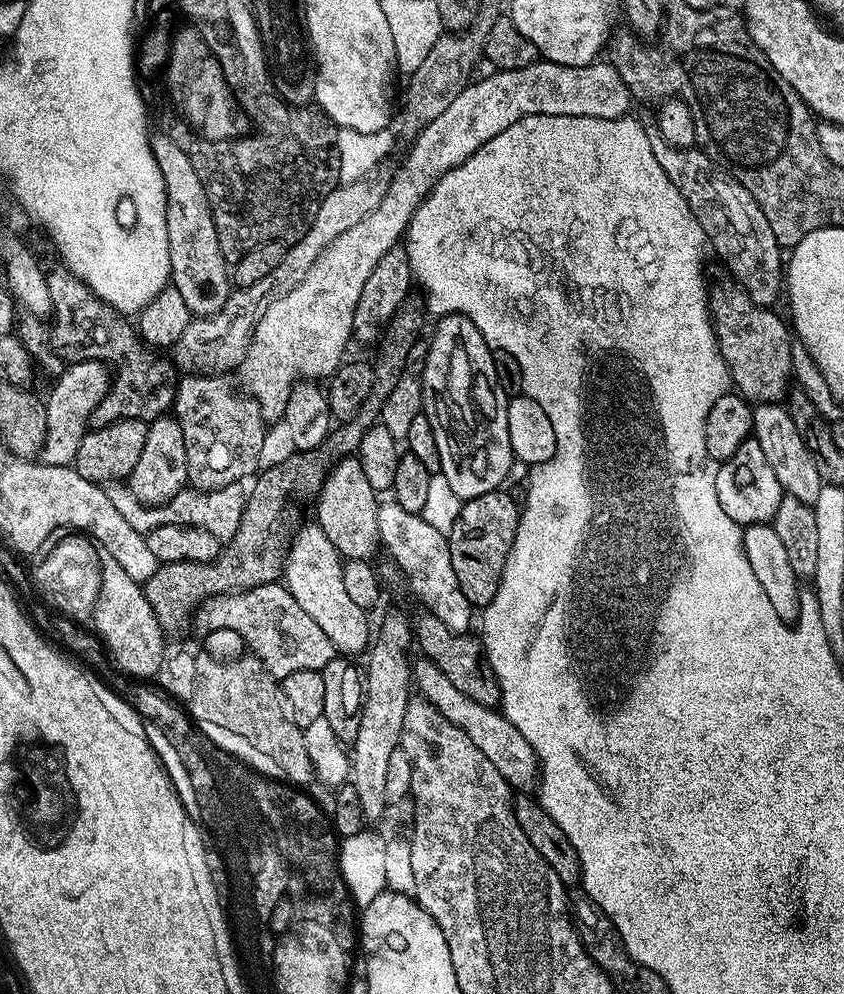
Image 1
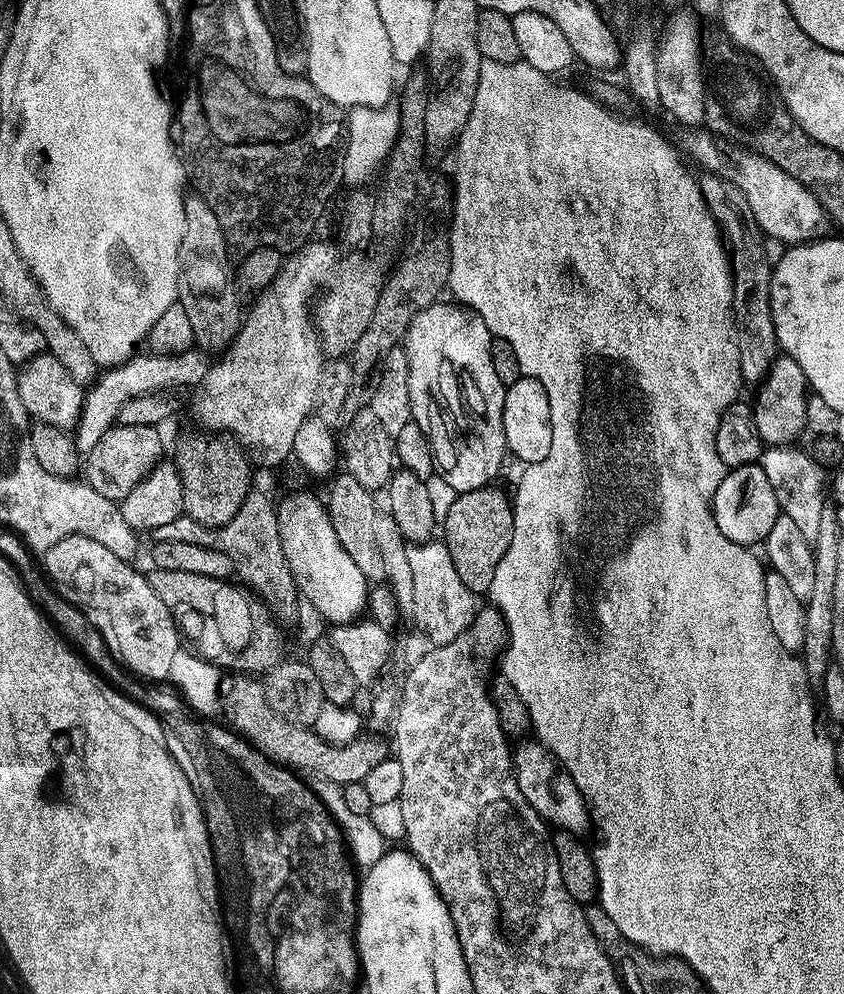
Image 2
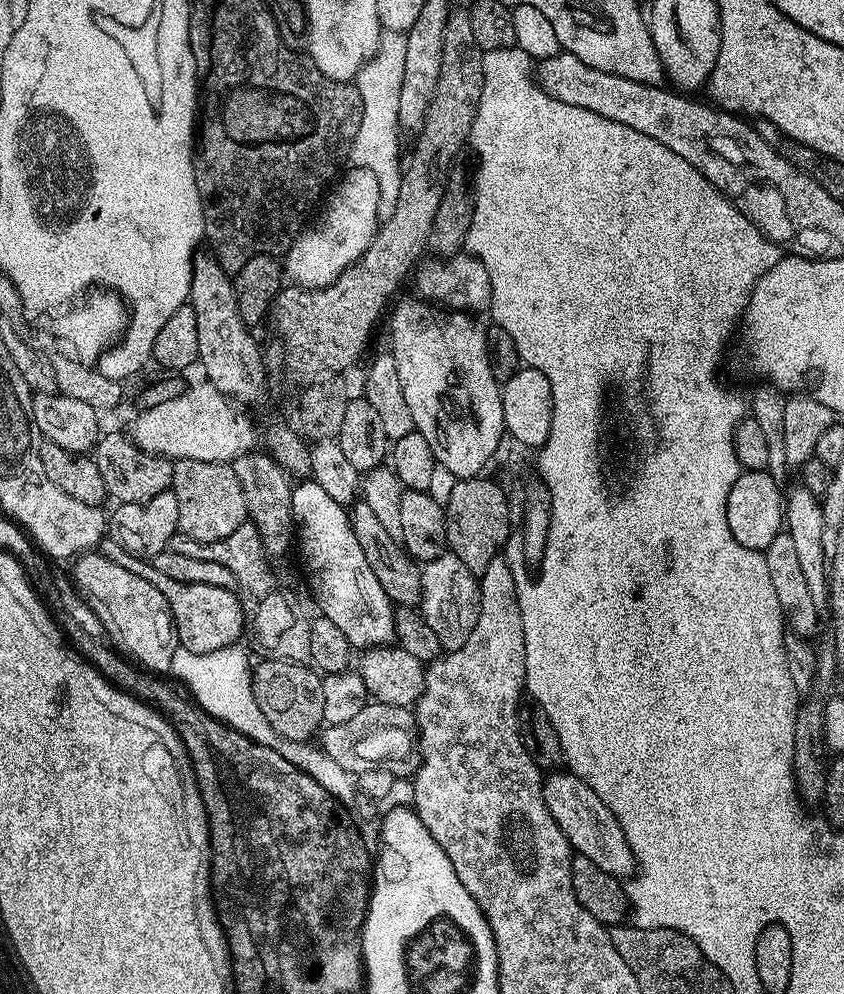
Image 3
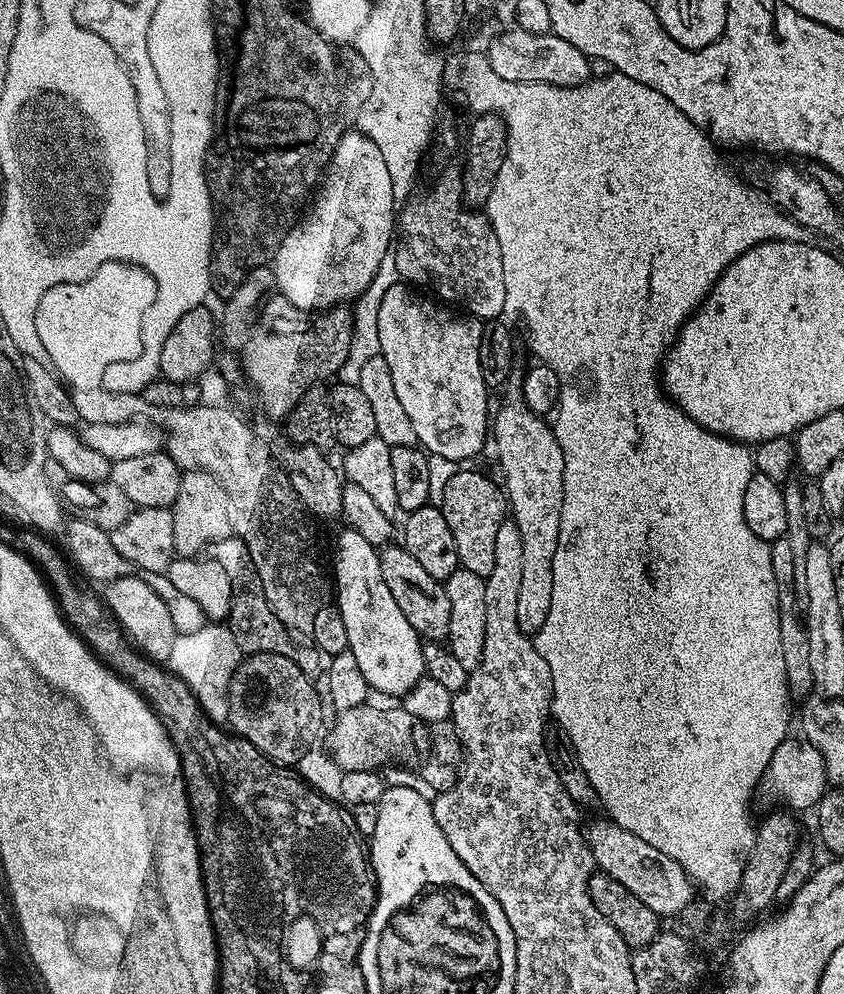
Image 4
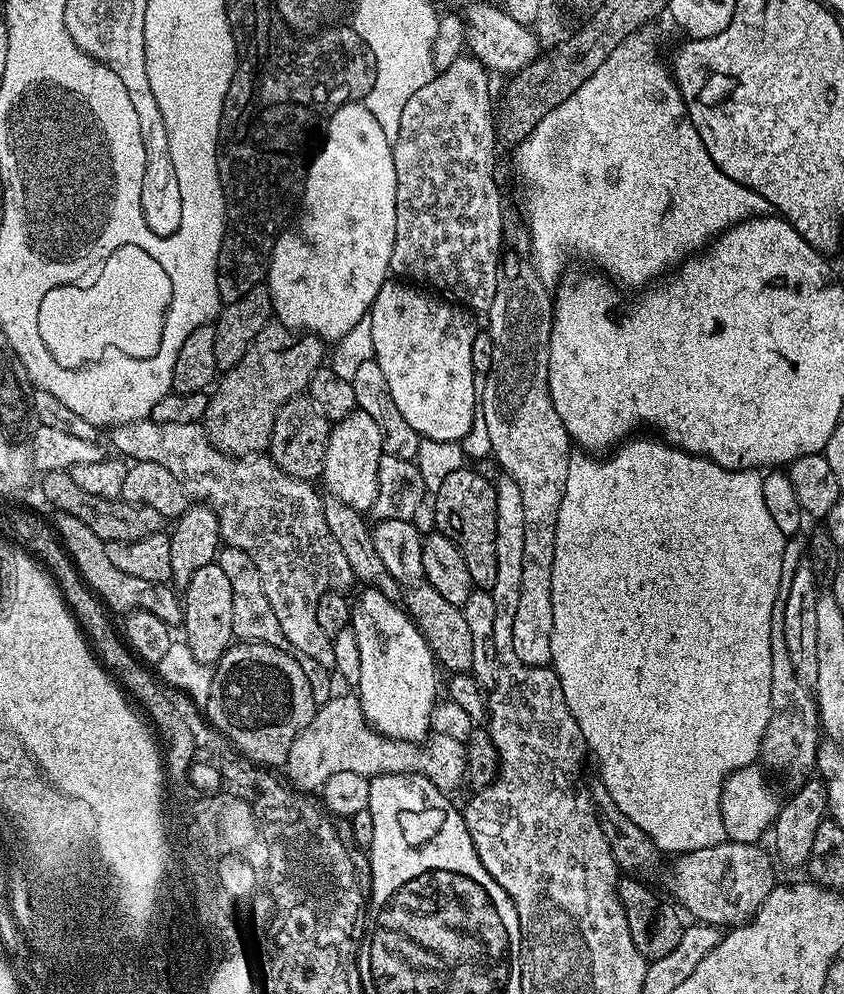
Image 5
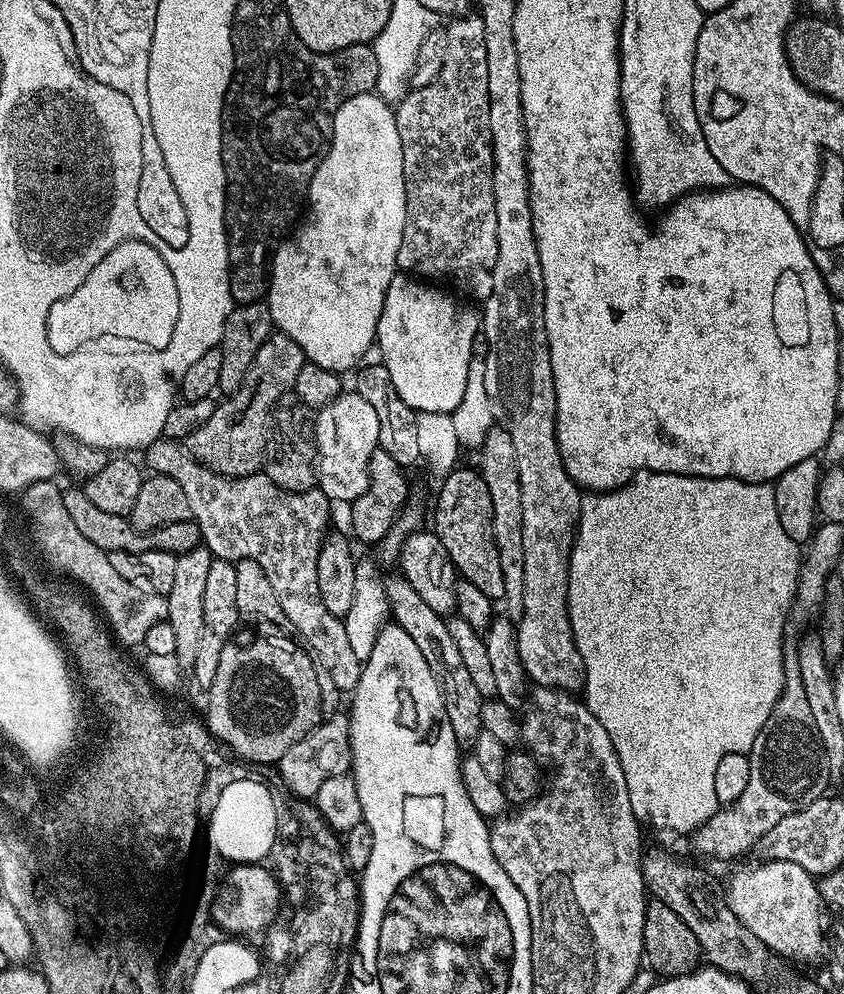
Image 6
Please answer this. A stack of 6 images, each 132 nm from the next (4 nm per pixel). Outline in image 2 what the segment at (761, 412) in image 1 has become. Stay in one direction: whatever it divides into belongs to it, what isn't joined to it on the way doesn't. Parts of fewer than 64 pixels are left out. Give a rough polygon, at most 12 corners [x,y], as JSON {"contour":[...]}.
{"contour":[[779,442],[758,463],[781,513],[815,541],[826,507],[825,469]]}

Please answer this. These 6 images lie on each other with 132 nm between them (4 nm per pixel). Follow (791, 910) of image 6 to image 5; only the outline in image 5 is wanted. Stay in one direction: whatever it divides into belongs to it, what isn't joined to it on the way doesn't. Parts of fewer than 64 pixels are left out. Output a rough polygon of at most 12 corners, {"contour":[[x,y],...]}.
{"contour":[[725,842],[675,857],[671,899],[702,925],[747,924],[774,860]]}

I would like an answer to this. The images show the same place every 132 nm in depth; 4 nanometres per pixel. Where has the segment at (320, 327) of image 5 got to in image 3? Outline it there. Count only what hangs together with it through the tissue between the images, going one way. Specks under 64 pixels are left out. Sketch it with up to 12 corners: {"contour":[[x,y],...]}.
{"contour":[[353,173],[287,250],[301,288],[333,284],[376,236],[382,189]]}

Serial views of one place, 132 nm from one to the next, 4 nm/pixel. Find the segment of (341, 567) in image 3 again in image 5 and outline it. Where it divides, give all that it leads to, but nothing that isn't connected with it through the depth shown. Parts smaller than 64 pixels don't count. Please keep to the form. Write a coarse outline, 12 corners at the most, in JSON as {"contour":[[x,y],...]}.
{"contour":[[371,586],[351,605],[364,717],[423,741],[438,661],[415,620]]}

